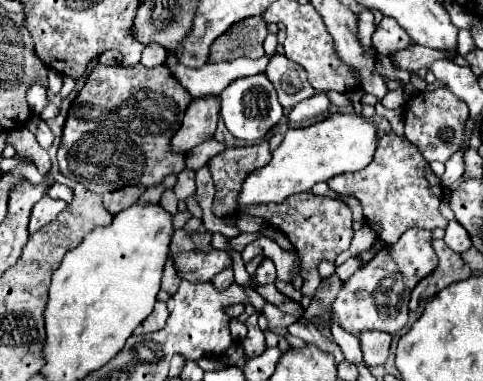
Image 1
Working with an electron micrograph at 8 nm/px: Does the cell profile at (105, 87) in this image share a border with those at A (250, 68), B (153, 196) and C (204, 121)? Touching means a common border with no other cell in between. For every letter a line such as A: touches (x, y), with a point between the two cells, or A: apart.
A: touches (178, 81)
B: touches (152, 185)
C: touches (178, 129)

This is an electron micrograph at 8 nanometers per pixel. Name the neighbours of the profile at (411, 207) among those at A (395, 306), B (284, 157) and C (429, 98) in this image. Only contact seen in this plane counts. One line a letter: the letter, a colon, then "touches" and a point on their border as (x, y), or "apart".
A: touches (408, 229)
B: touches (357, 170)
C: touches (417, 148)

